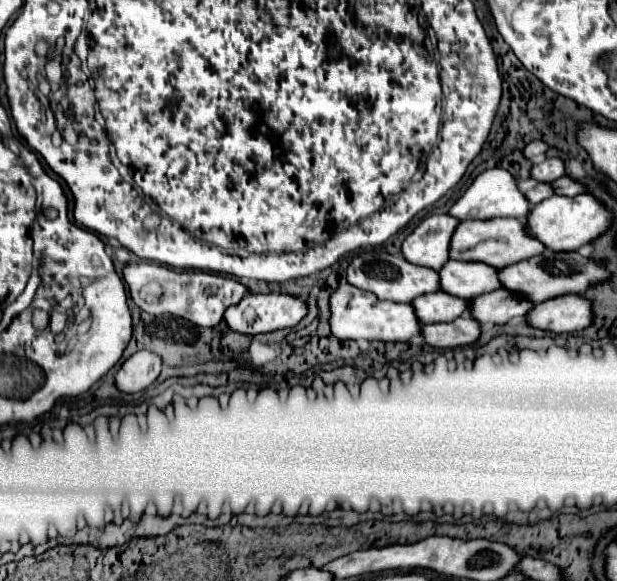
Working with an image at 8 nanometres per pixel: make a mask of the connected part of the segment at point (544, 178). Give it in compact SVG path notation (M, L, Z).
M553 157L553 159L545 159L543 163L539 165L533 165L531 169L531 177L535 181L541 181L541 183L553 183L555 179L559 179L561 175L565 175L565 165L561 159Z

